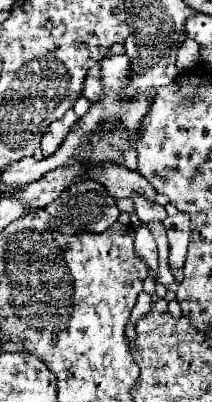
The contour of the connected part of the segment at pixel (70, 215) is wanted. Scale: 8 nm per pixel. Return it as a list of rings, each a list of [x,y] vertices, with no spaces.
[[[84,180],[84,182],[72,184],[68,190],[60,194],[60,198],[50,202],[46,210],[50,214],[50,224],[64,234],[104,232],[118,220],[118,214],[120,214],[120,210],[116,208],[116,200],[108,194],[104,184],[96,180]]]

